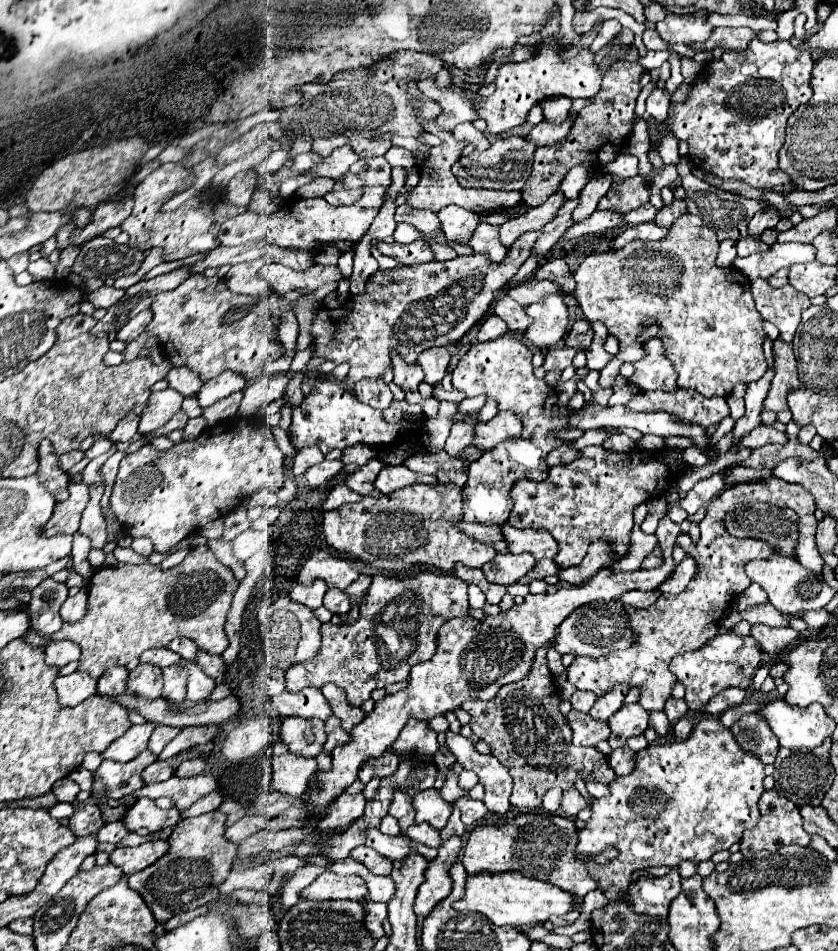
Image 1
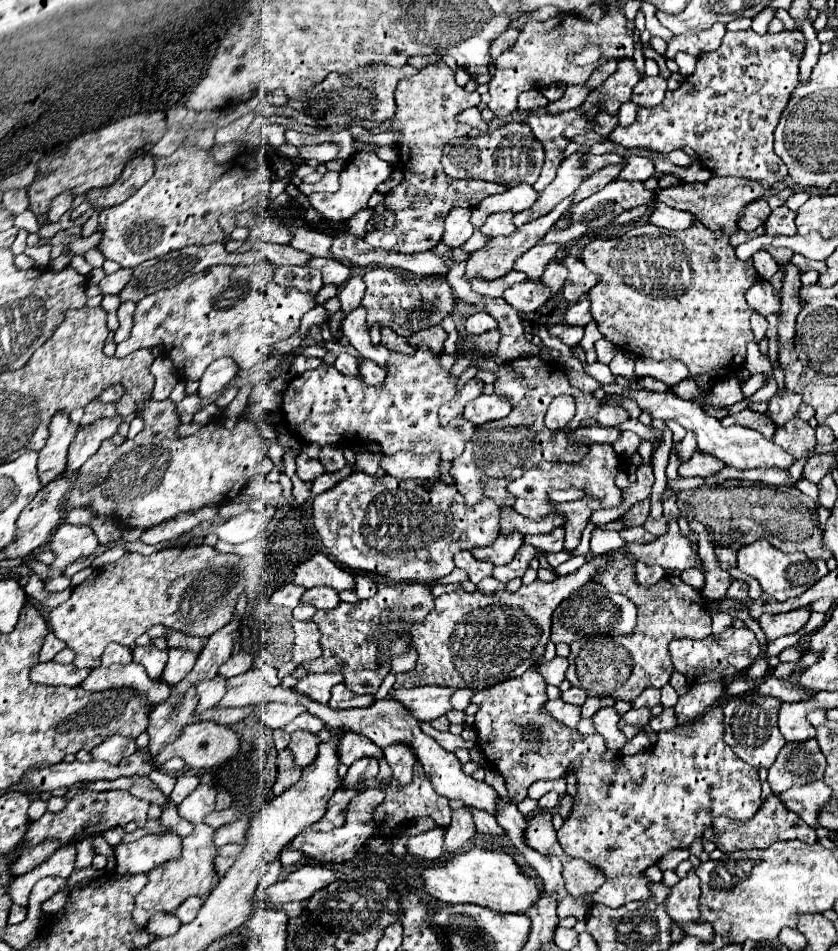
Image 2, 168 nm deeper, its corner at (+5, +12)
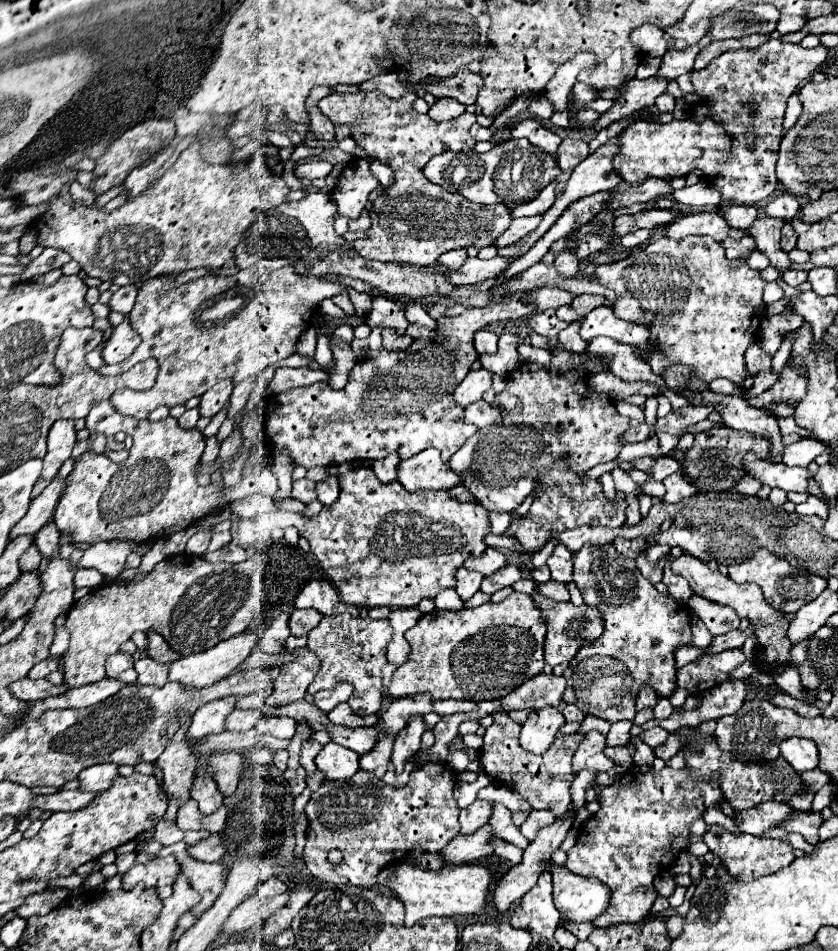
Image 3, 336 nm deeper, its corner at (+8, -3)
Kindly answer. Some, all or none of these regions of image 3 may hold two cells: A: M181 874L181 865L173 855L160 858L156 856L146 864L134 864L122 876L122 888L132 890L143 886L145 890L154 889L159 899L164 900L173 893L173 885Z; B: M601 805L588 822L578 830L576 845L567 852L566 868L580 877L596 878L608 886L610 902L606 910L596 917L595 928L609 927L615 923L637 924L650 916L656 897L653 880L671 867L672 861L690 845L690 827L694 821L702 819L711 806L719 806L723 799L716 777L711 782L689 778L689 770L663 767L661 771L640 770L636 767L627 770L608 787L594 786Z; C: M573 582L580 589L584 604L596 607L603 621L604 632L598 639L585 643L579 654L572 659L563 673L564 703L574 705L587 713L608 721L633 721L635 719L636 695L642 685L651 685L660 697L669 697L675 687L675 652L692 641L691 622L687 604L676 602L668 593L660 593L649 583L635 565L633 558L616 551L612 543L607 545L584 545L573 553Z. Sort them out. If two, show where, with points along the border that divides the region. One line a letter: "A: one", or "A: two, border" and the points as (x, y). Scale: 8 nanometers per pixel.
A: one
B: one
C: one

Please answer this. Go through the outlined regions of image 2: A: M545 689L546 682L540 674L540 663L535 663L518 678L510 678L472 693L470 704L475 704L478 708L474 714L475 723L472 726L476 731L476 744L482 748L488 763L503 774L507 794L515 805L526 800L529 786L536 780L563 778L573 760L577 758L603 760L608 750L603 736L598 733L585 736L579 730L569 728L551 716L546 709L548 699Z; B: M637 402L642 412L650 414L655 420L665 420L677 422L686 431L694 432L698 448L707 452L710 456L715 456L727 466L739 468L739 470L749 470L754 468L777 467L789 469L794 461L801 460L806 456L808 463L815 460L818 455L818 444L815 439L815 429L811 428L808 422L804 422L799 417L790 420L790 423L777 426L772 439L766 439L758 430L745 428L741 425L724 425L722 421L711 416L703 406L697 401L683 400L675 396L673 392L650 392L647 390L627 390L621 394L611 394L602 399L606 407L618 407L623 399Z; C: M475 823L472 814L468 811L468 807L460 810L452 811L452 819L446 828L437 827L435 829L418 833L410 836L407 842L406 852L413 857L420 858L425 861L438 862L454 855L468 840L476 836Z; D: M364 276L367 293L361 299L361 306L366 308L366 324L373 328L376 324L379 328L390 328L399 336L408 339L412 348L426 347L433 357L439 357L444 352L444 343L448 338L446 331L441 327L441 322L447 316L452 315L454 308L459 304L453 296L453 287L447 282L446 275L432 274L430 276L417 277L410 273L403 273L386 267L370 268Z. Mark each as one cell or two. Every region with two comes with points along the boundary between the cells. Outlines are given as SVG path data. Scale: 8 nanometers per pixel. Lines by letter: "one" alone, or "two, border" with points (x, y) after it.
A: one
B: two, border (771, 440), (782, 447), (794, 460)
C: two, border (444, 829), (443, 844), (442, 859)
D: two, border (440, 325), (437, 323), (434, 326), (419, 330), (409, 339)

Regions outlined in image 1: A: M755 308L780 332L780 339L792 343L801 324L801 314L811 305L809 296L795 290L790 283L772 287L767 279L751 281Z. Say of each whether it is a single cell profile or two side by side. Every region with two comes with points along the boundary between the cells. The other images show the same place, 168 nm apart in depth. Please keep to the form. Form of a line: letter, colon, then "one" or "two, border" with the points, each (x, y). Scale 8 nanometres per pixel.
A: one

